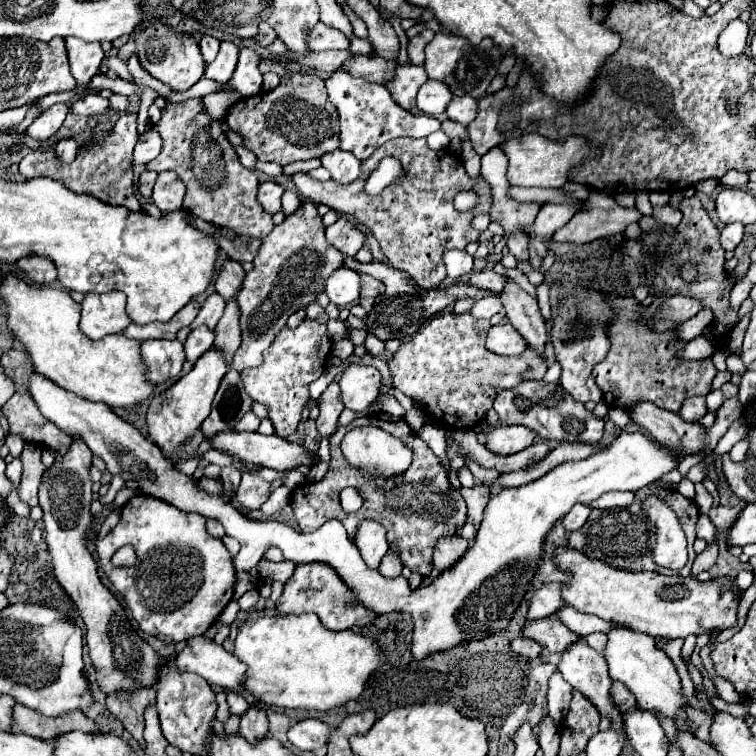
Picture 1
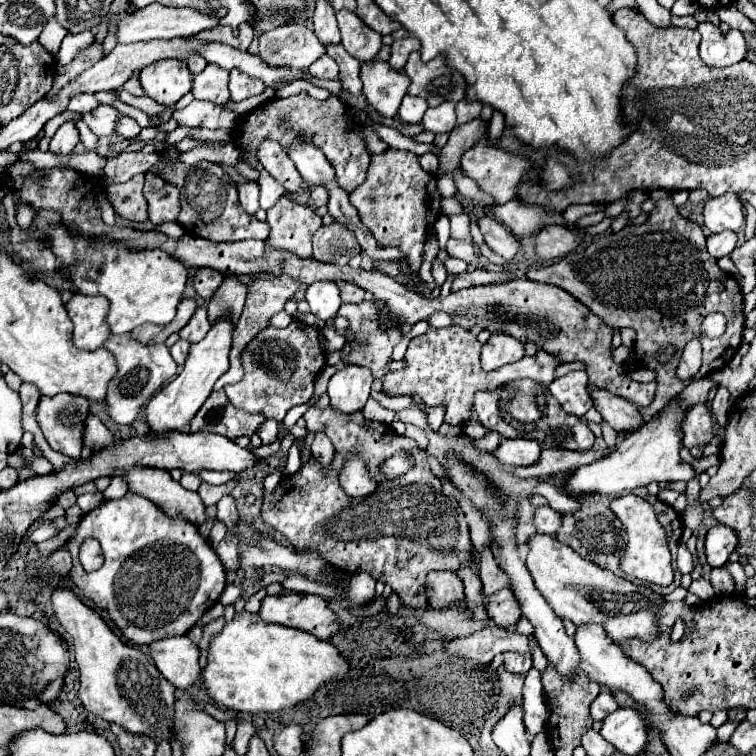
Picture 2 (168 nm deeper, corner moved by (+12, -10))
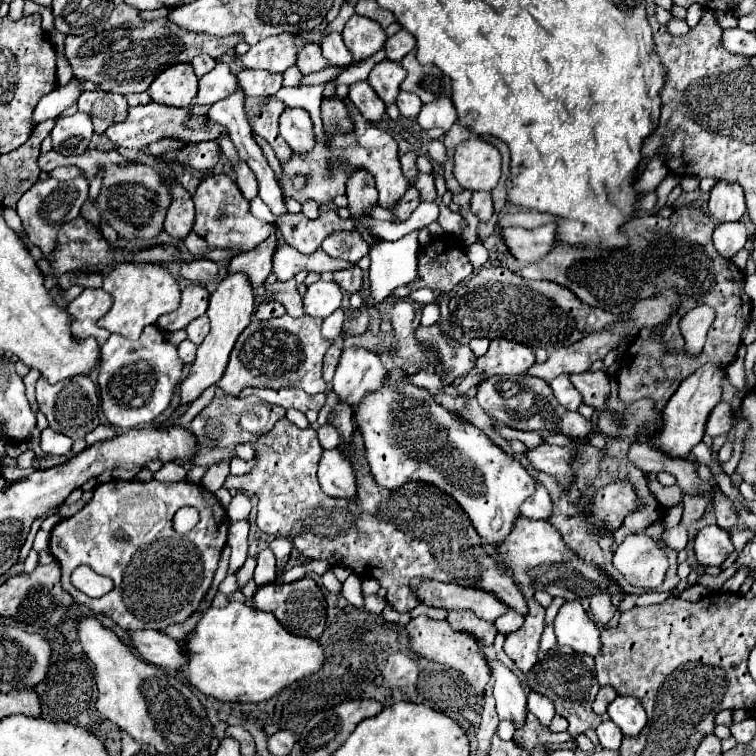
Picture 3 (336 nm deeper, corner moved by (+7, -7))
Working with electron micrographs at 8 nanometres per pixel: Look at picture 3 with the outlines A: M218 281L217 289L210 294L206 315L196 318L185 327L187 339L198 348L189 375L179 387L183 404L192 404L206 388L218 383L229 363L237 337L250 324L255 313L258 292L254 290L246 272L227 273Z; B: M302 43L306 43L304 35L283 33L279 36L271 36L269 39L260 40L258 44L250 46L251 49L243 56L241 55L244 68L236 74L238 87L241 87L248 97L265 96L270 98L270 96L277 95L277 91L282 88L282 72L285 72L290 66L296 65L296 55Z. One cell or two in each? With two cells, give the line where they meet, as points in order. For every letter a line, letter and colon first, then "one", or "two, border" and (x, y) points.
A: two, border (206, 314), (209, 320), (209, 330), (199, 346)
B: two, border (244, 68), (265, 69), (281, 73)

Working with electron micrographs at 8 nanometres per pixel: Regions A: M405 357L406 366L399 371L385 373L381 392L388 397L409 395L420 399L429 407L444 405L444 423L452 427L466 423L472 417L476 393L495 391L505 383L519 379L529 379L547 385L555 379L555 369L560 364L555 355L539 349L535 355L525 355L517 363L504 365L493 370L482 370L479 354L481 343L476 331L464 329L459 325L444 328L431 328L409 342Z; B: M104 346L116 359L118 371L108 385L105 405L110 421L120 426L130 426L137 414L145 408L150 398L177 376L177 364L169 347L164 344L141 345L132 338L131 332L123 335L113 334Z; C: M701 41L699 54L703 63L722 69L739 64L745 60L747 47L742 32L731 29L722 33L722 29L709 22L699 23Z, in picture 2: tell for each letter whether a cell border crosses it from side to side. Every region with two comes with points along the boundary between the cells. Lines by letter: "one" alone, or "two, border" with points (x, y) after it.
A: one
B: one
C: one

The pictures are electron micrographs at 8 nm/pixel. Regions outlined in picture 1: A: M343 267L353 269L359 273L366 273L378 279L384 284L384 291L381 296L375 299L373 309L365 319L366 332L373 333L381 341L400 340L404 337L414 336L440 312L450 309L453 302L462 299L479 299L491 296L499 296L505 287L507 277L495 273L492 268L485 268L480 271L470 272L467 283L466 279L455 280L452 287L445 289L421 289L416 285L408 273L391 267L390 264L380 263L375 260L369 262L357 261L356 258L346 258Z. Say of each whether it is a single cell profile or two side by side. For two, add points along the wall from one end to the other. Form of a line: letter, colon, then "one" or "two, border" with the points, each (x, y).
A: two, border (468, 283), (483, 288), (498, 293)

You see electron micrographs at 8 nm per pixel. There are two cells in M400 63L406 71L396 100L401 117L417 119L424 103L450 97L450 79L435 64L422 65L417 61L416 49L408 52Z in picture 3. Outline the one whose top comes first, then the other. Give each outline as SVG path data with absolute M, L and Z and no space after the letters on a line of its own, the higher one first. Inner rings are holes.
M416 49L408 52L400 63L406 71L400 91L419 96L423 103L434 102L442 97L450 97L450 79L442 74L435 64L422 65L417 61Z
M399 91L397 95L396 106L399 109L401 117L417 119L418 112L421 111L423 104L419 96L410 92Z

